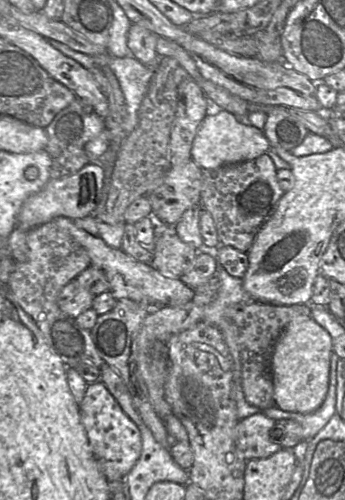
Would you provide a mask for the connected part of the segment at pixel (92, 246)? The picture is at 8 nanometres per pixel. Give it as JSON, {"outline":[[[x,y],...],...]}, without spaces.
{"outline":[[[57,217],[51,221],[69,233],[87,251],[92,266],[104,271],[109,282],[109,291],[117,300],[127,298],[158,308],[161,306],[184,305],[194,297],[194,289],[182,282],[180,278],[163,275],[151,263],[138,262],[128,256],[122,249],[110,247],[99,236],[93,236],[77,227],[73,220],[66,217]]]}

